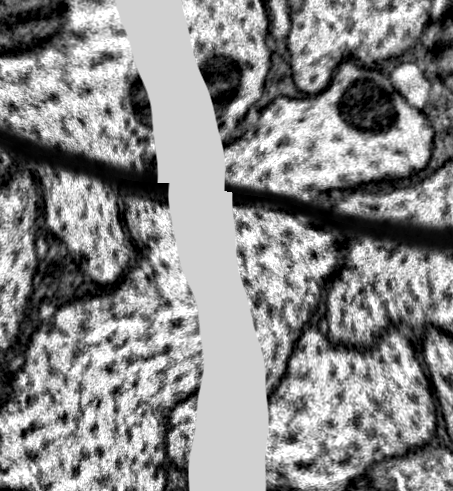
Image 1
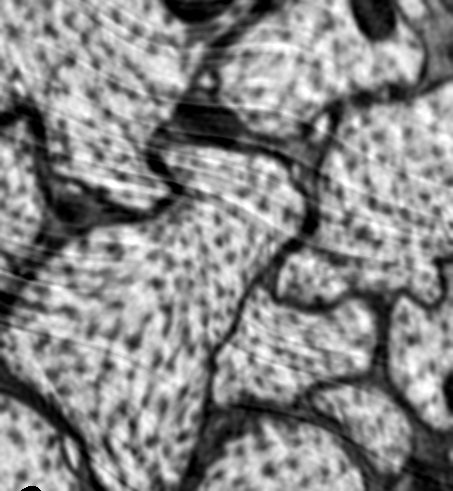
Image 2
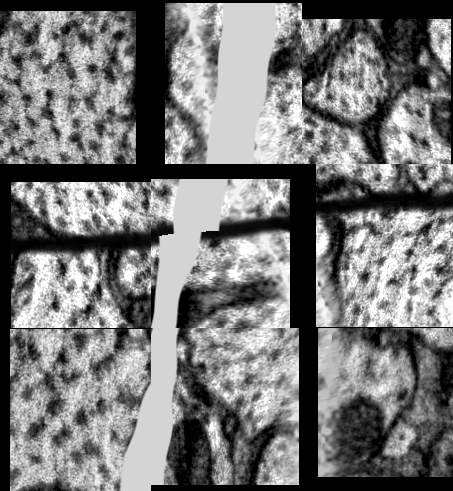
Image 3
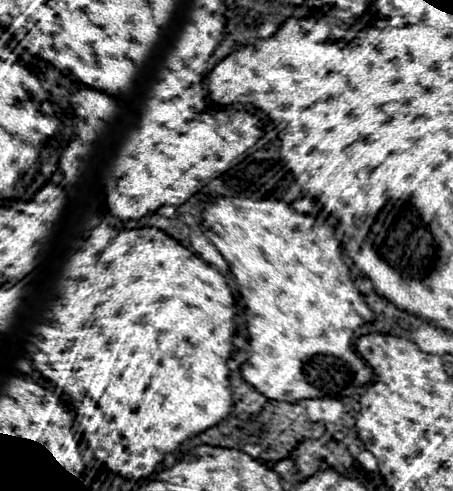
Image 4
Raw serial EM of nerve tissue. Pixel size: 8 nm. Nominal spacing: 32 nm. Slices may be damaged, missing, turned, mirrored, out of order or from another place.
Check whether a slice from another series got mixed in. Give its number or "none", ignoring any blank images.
none

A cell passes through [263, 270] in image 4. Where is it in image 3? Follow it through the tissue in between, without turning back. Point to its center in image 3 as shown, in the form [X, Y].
[268, 350]

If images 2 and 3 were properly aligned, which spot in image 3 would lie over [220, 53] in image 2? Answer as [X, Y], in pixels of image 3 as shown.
[196, 377]

